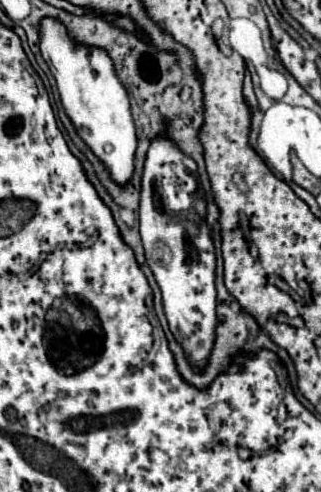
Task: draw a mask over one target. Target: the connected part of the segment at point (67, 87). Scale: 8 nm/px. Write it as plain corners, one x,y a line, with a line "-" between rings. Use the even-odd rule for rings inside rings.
51,17
41,21
41,55
57,81
61,103
77,135
107,167
111,179
121,187
127,185
135,169
133,161
137,137
129,111
129,97
115,75
111,57
103,49
73,43
67,35
67,29
57,19

